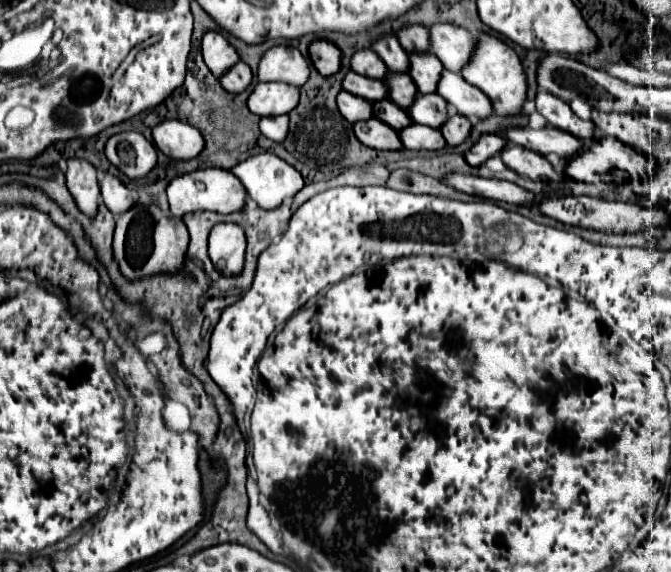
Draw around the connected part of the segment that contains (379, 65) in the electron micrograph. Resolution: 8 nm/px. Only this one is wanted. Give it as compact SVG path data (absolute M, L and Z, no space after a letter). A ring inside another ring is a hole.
M359 49L359 51L355 51L353 57L351 57L351 69L355 73L359 73L359 75L373 77L373 79L379 79L379 77L383 77L383 73L387 73L385 63L371 49Z

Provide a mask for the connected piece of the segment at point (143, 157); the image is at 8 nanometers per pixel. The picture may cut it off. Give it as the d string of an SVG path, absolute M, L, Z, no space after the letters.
M123 131L109 137L105 145L107 159L127 177L145 177L157 163L155 145L137 131Z

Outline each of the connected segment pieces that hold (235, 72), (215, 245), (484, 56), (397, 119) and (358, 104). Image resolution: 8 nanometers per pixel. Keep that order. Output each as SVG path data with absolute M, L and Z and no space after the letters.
M239 61L235 63L231 69L227 69L221 77L219 83L223 85L223 89L227 89L229 93L241 93L249 83L251 83L251 69L247 63Z
M217 223L209 235L209 257L221 273L239 273L245 257L245 231L235 223Z
M487 33L477 35L471 59L461 69L461 75L467 83L479 87L485 95L489 95L497 115L515 115L515 113L523 111L521 107L525 103L527 83L525 83L525 73L521 69L521 61L519 61L517 53L509 45L499 41L497 37L487 35Z
M381 99L381 101L373 101L373 117L377 117L379 121L387 123L389 127L393 127L395 131L411 125L413 121L407 117L407 113L395 105L391 99Z
M341 91L337 95L337 107L341 111L341 115L349 121L349 123L355 123L355 121L363 121L367 117L371 117L371 103L363 97L355 97L347 91Z

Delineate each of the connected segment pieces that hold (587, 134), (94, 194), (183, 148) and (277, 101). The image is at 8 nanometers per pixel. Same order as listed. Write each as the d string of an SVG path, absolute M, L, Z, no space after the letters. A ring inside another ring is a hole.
M537 91L537 97L535 97L535 107L537 111L547 119L549 125L561 129L561 131L567 131L579 139L589 139L593 137L593 125L591 121L583 121L579 119L565 101L561 99L555 99L551 93L547 91Z
M69 159L67 161L67 187L75 197L79 209L87 215L95 215L99 205L99 185L95 167L85 159Z
M165 119L153 127L155 145L173 159L193 159L203 149L199 129L179 119Z
M257 83L247 99L249 111L263 115L283 115L299 103L299 89L289 83Z

